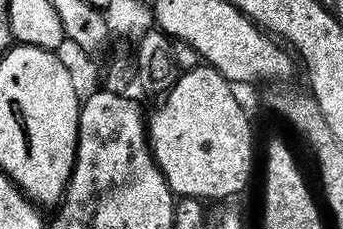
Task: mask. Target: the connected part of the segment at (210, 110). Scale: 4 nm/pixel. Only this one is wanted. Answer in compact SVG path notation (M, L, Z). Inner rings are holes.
M204 63L195 69L186 69L181 74L181 78L171 87L169 92L164 94L161 106L158 107L147 121L147 132L149 135L149 148L153 151L153 157L157 161L157 166L163 171L163 175L169 184L169 190L178 198L195 197L206 199L205 197L233 197L249 181L249 172L253 169L253 129L249 126L249 117L245 114L245 109L241 106L239 98L233 94L234 86L226 77L211 65Z

